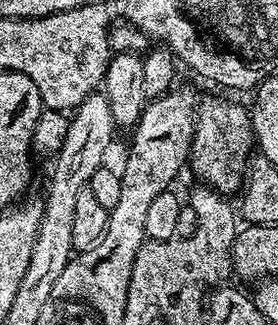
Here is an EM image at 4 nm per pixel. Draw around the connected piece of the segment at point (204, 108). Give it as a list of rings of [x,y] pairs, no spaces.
[[[208,98],[197,105],[194,119],[190,170],[192,166],[203,185],[212,187],[222,195],[232,196],[236,189],[237,193],[245,185],[250,159],[254,154],[251,113],[245,107],[243,110],[236,102],[227,102],[224,98]]]

